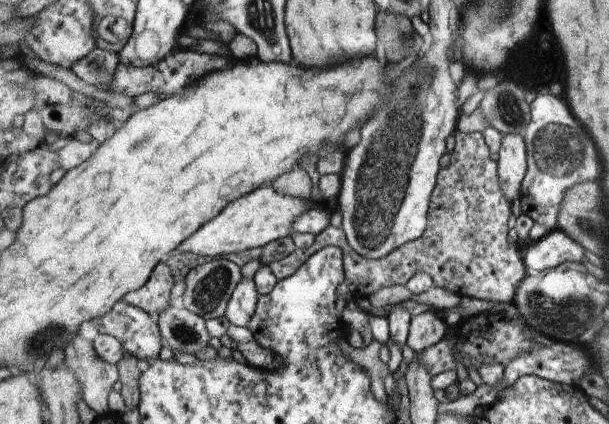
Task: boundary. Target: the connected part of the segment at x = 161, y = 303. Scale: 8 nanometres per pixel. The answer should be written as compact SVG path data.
M159 263L147 284L138 291L127 293L122 301L159 317L171 305L171 291L176 280L167 263Z

